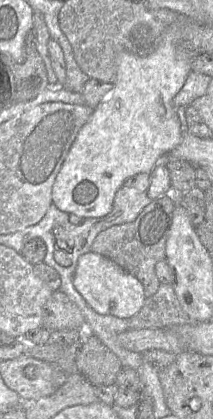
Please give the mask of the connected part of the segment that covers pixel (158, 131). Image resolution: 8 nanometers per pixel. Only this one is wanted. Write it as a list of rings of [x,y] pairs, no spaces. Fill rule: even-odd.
[[[181,21],[171,24],[160,37],[157,48],[148,56],[120,52],[115,58],[115,84],[105,100],[93,109],[87,122],[80,128],[57,174],[52,187],[52,204],[60,211],[84,218],[98,218],[109,214],[118,189],[125,180],[138,173],[148,173],[167,158],[169,152],[182,141],[181,124],[174,105],[174,97],[191,72],[191,61],[196,54],[186,49],[181,40]]]

